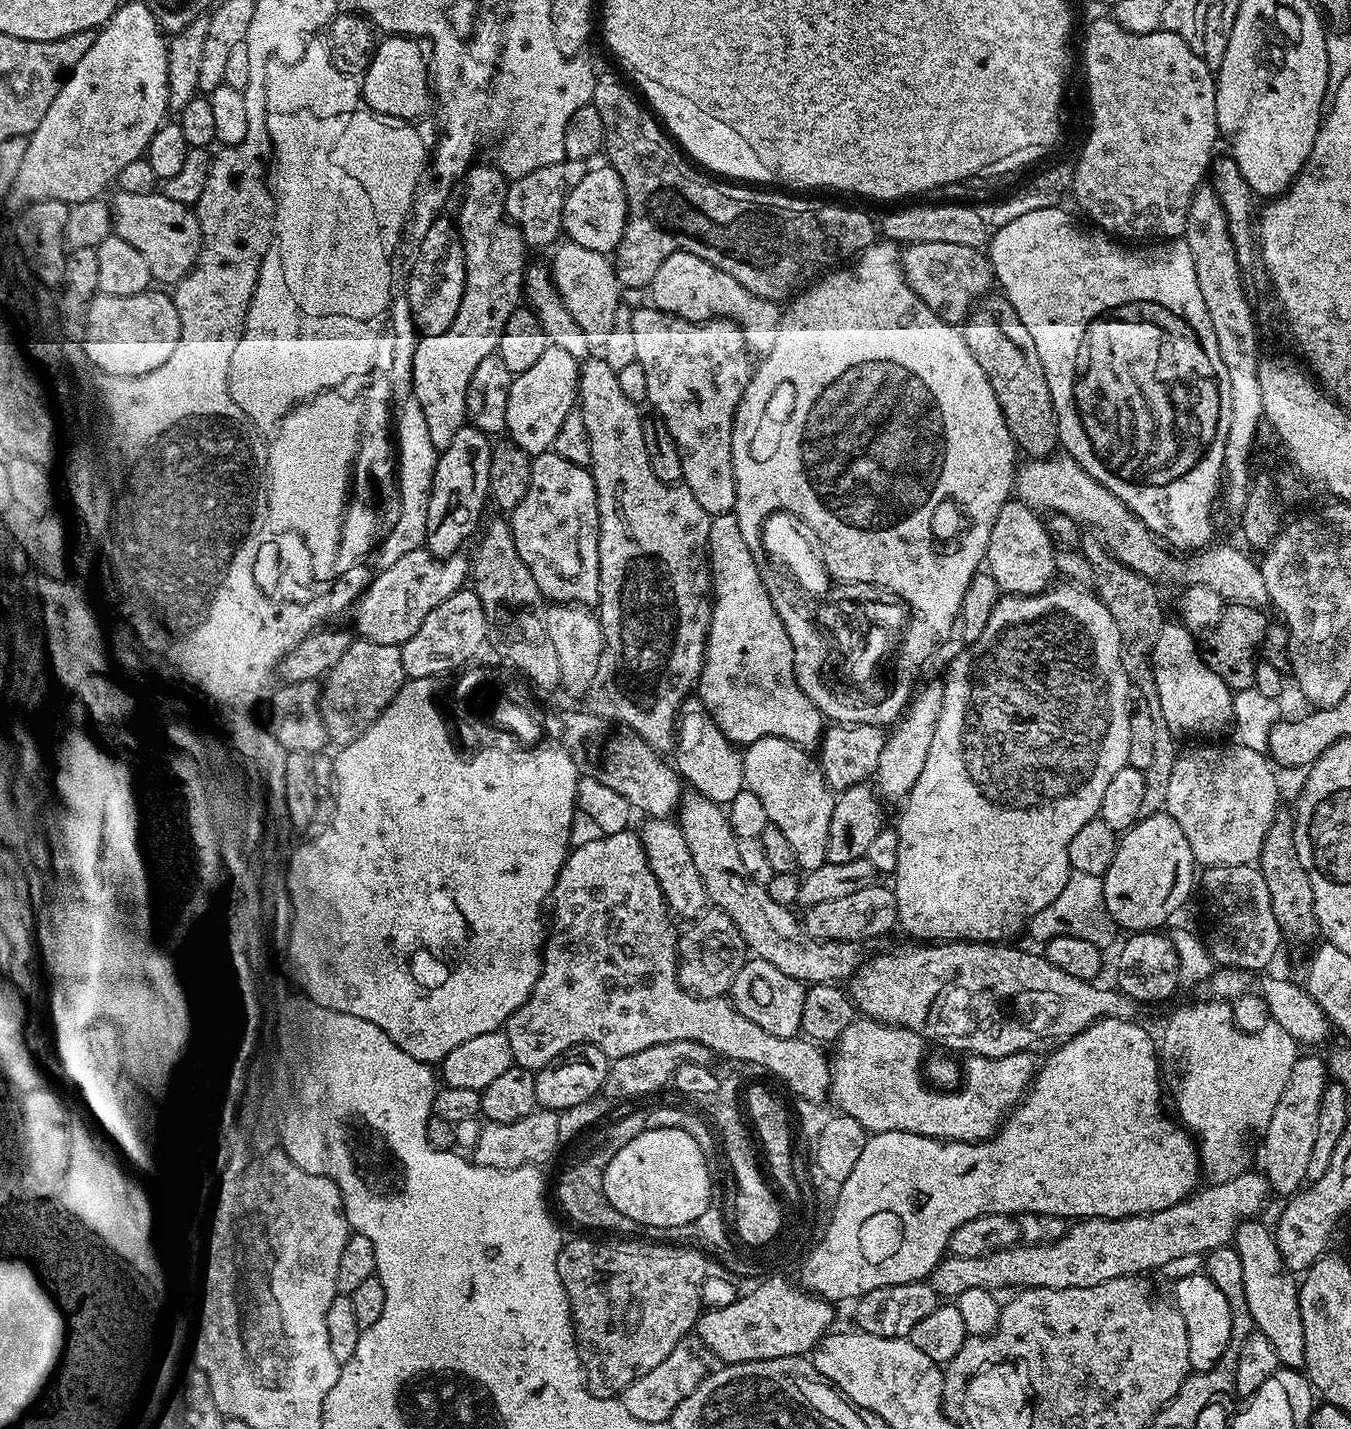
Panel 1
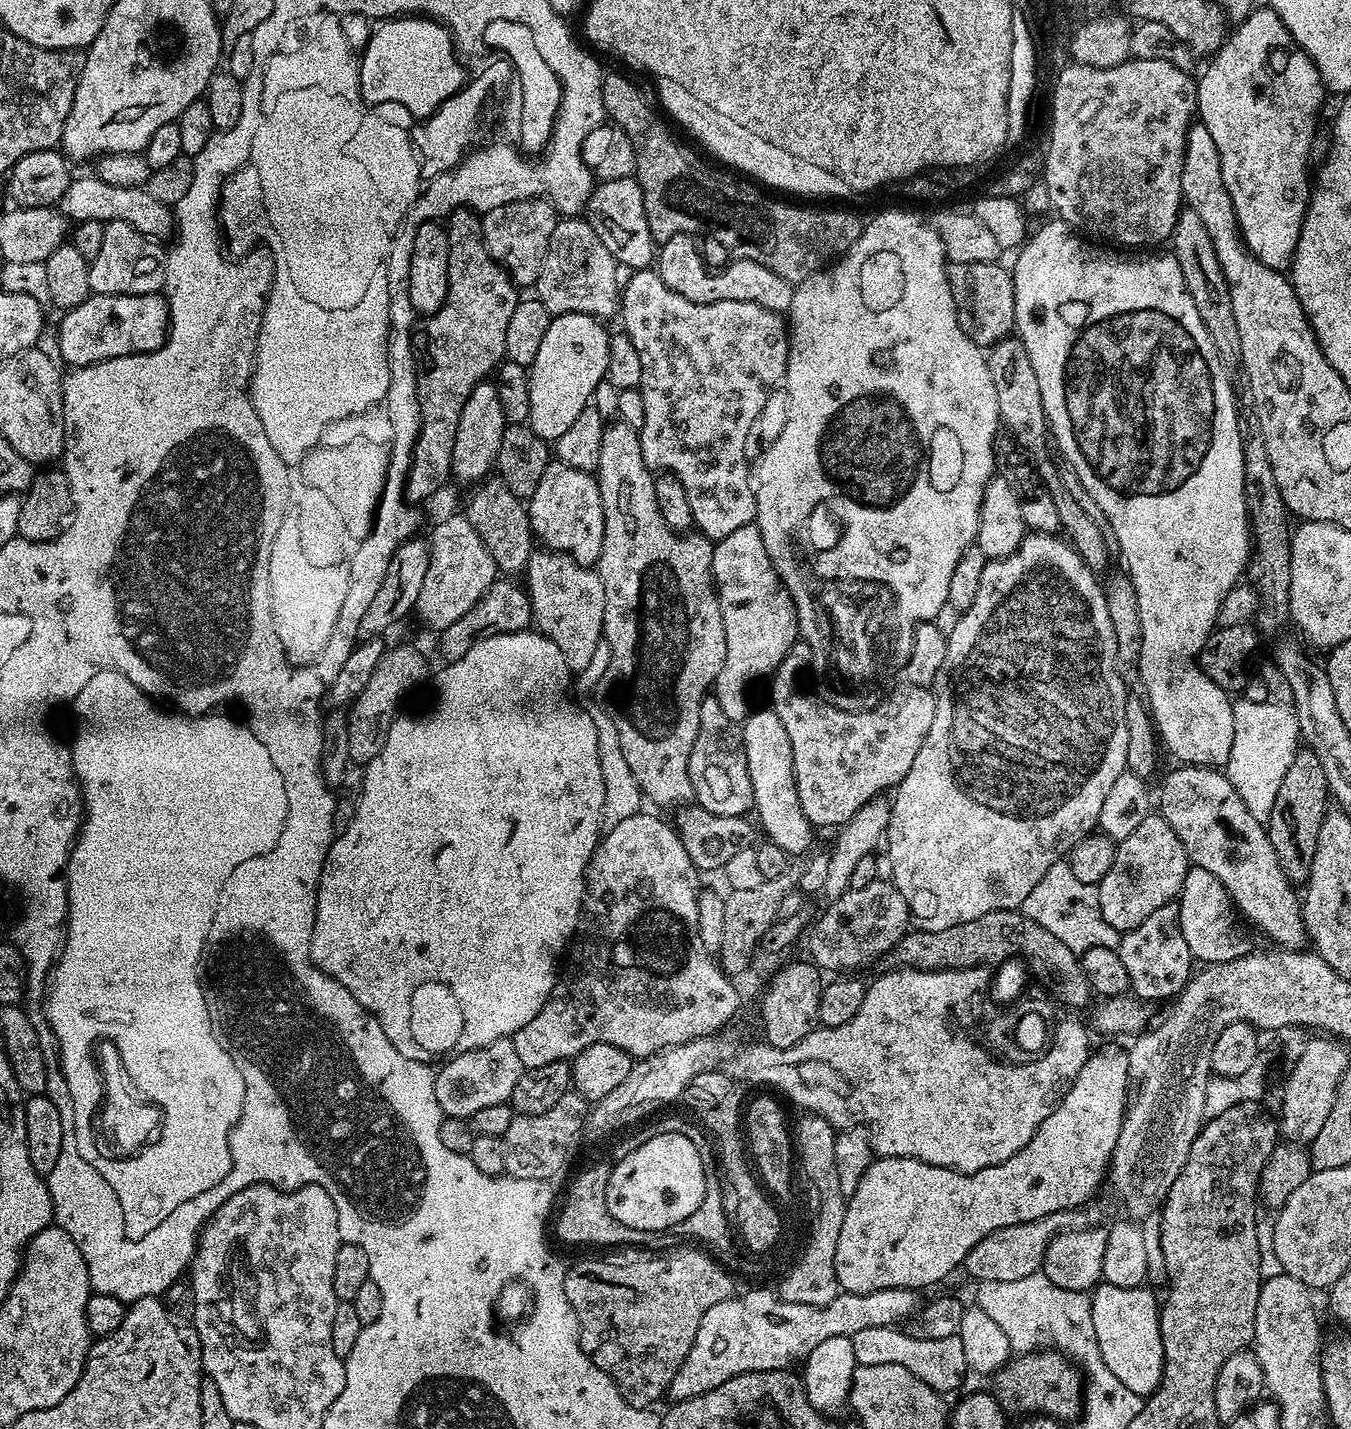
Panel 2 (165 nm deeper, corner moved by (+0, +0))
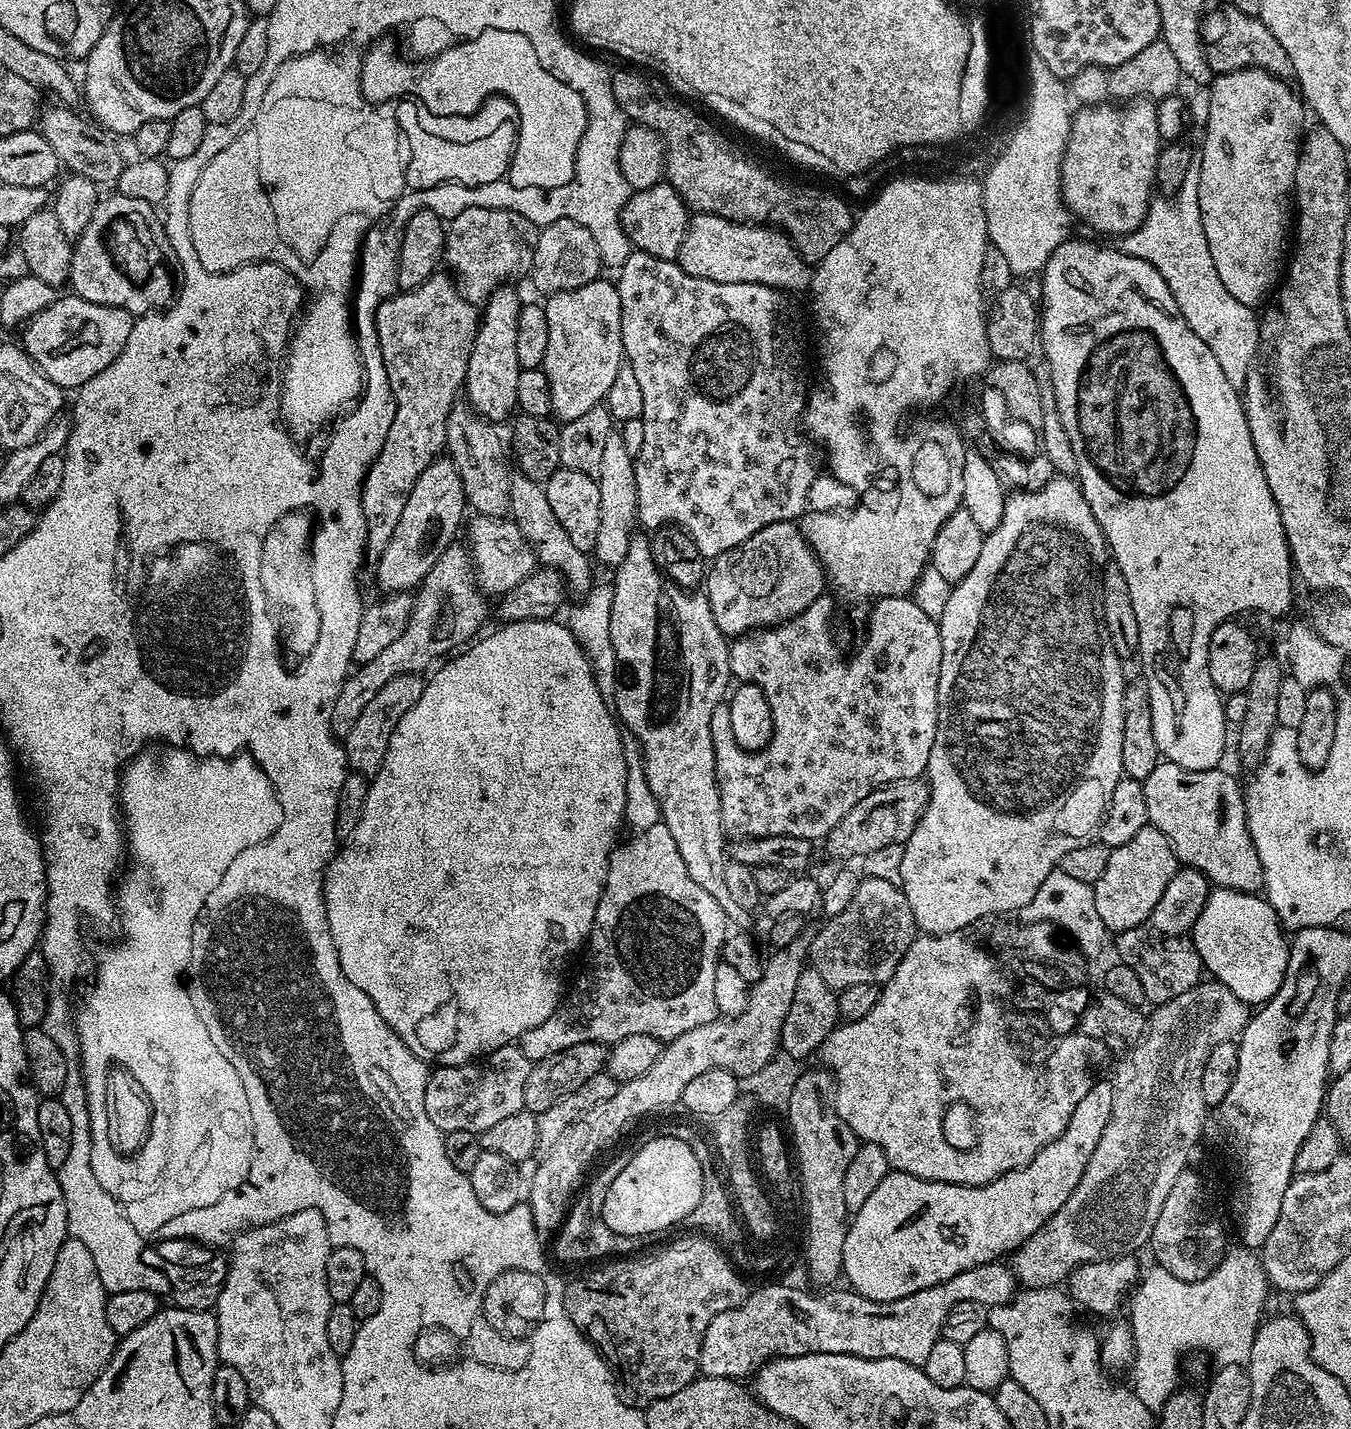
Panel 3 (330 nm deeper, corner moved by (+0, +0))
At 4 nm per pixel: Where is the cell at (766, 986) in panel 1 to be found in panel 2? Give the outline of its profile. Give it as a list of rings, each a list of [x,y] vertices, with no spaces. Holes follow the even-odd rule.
[[[807,959],[790,964],[776,976],[776,981],[764,992],[760,1000],[760,1024],[764,1027],[763,1039],[775,1048],[794,1046],[806,1038],[819,1025],[818,998],[822,987],[821,969]]]

